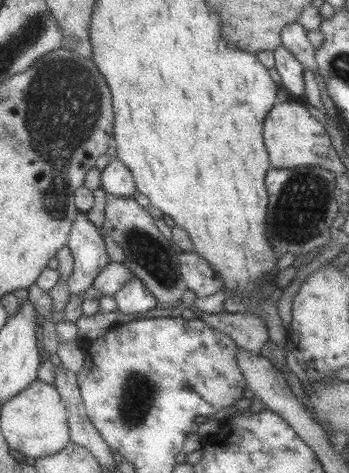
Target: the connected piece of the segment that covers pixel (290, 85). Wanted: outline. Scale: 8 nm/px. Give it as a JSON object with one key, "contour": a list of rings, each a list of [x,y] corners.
{"contour":[[[280,44],[273,50],[274,68],[280,75],[280,84],[291,95],[305,95],[303,66]]]}

